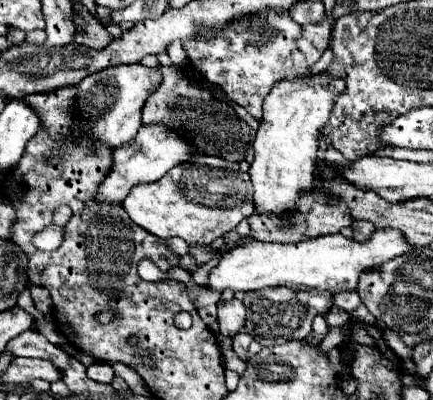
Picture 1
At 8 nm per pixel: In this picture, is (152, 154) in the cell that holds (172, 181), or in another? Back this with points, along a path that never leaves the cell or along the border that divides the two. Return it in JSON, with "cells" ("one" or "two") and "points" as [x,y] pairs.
{"cells":"two","points":[[121,203],[128,196],[130,189],[142,183],[158,181],[172,167],[182,164],[184,161],[189,161],[192,154]]}

